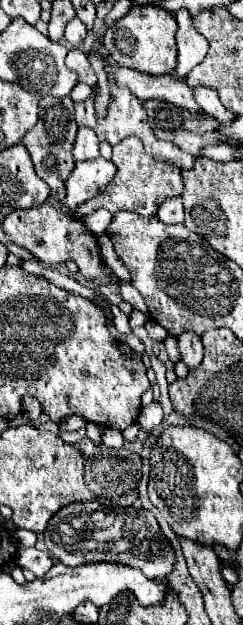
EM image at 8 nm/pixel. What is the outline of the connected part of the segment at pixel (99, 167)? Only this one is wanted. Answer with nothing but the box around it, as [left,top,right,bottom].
[66,157,114,219]

